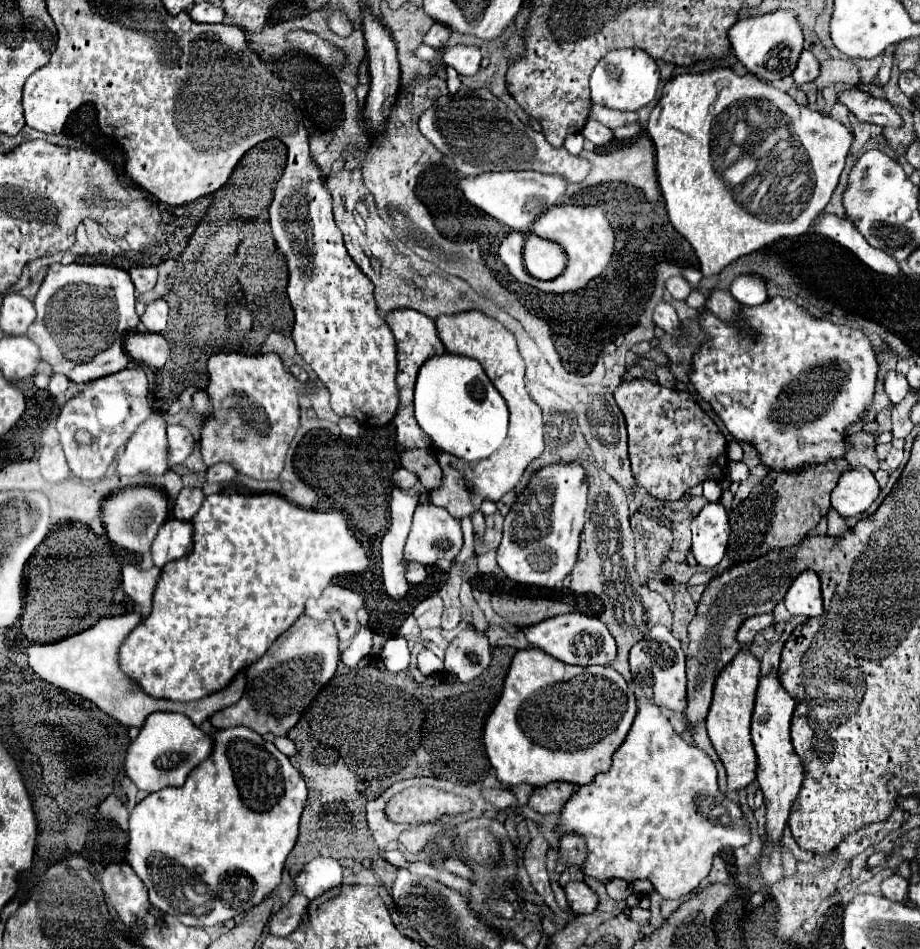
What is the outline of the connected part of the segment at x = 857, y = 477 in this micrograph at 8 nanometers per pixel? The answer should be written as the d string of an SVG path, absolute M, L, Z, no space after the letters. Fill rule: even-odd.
M865 466L851 468L839 476L835 490L831 492L831 508L843 518L865 512L879 494L879 484L873 472Z

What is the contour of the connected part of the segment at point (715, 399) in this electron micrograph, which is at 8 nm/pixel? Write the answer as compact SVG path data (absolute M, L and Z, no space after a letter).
M775 296L753 308L743 308L743 312L743 322L755 328L759 338L739 338L727 324L713 316L713 312L701 310L707 344L703 344L693 358L691 384L713 406L733 438L755 446L761 462L771 470L797 470L805 462L817 464L841 458L847 450L843 442L845 428L863 416L875 392L879 362L867 336L861 330L815 320L783 296Z

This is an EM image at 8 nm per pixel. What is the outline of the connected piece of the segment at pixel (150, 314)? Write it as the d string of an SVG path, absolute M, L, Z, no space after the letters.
M155 300L151 304L147 304L147 310L141 318L141 322L145 324L145 328L149 332L163 332L165 326L167 326L167 312L169 312L169 306L165 300Z

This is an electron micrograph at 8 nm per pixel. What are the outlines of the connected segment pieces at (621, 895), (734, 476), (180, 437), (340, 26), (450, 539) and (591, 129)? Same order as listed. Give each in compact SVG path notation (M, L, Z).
M611 880L607 884L607 894L613 900L627 900L627 896L631 894L631 884L623 882L623 880Z
M729 460L729 468L727 468L727 474L733 482L741 482L749 476L749 468L745 462L735 462L735 460Z
M173 424L173 426L167 426L167 438L169 438L169 454L167 454L169 464L171 466L183 464L195 448L193 434L185 426Z
M331 12L329 16L329 26L333 32L337 32L339 36L347 36L351 32L351 24L349 20L343 16L343 12Z
M431 502L417 506L417 510L413 514L411 532L409 532L409 538L405 544L405 558L407 560L415 560L425 566L431 566L439 558L453 560L459 554L461 546L463 546L463 532L461 532L459 520L455 520L445 508L435 506Z
M588 119L581 131L585 139L595 146L604 146L613 140L613 131L595 120Z

